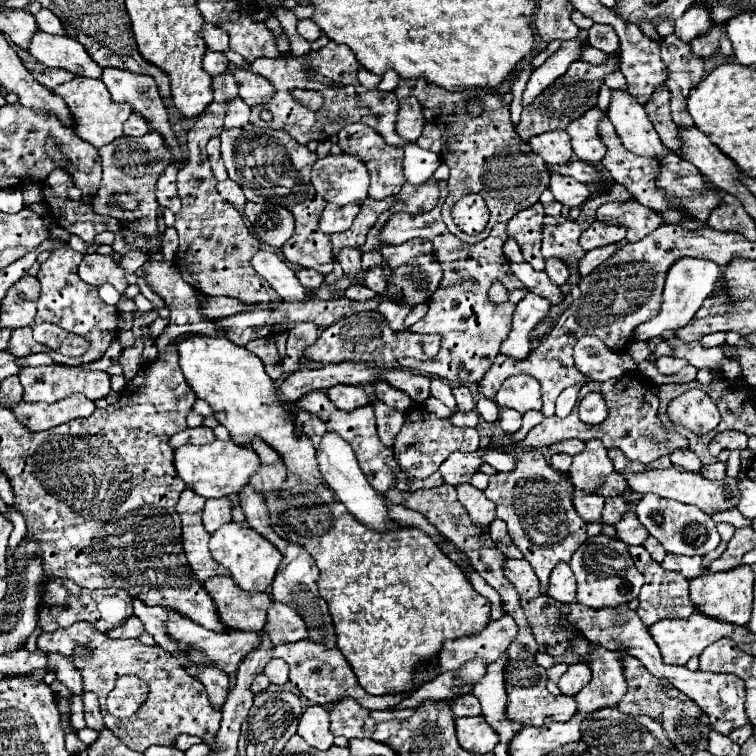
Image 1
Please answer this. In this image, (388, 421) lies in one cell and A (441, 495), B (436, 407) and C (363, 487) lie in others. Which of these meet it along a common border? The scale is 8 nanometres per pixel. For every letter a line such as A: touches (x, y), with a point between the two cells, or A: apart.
A: apart
B: apart
C: apart

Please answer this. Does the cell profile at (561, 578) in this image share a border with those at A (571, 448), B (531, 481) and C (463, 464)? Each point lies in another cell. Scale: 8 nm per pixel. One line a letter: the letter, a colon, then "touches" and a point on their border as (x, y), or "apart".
A: apart
B: touches (551, 572)
C: apart

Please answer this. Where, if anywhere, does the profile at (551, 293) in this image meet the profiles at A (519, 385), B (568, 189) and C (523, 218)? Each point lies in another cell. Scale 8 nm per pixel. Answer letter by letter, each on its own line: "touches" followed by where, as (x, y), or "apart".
A: apart
B: apart
C: touches (533, 267)

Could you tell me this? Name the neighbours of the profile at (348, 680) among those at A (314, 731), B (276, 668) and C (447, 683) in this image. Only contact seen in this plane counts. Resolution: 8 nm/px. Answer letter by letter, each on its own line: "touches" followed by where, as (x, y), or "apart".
A: touches (320, 705)
B: touches (285, 663)
C: touches (403, 698)

